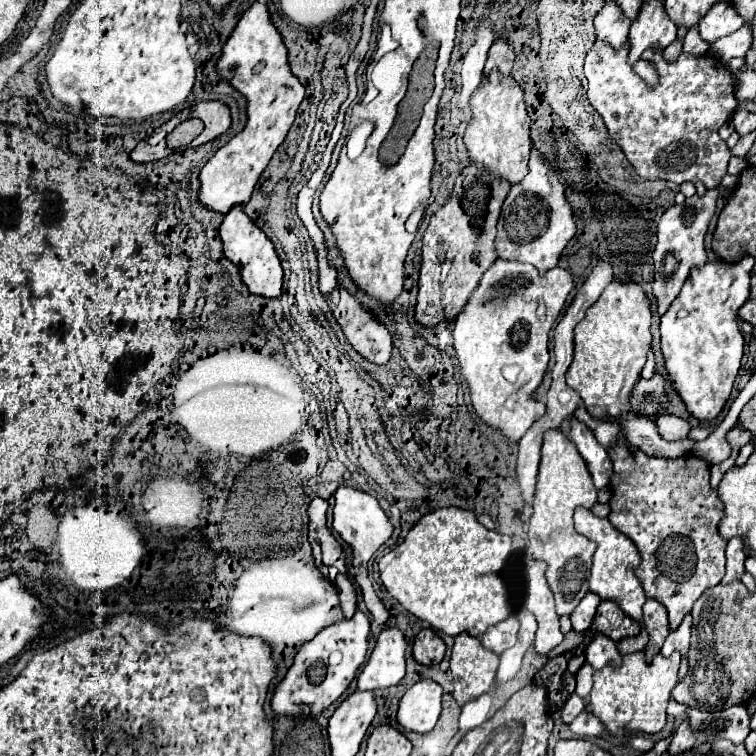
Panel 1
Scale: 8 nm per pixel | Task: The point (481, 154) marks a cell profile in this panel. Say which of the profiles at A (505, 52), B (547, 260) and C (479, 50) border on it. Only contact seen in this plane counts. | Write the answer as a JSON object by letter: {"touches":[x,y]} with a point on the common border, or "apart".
{"A":{"touches":[499,72]},"B":{"touches":[528,169]},"C":{"touches":[470,98]}}

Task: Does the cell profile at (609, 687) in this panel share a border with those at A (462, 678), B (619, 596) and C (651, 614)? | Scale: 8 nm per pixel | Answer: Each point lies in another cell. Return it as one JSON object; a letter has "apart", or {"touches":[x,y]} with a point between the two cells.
{"A":"apart","B":"apart","C":{"touches":[646,658]}}

